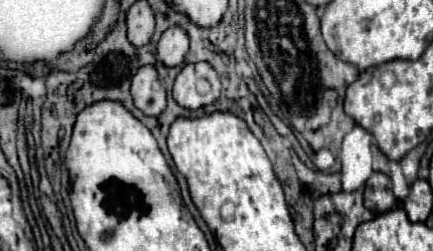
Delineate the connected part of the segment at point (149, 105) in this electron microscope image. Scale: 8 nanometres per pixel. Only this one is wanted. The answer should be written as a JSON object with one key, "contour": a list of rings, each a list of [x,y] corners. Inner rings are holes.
{"contour":[[[140,67],[132,77],[132,99],[134,105],[148,117],[156,117],[166,107],[166,91],[162,79],[156,73],[156,67]]]}

